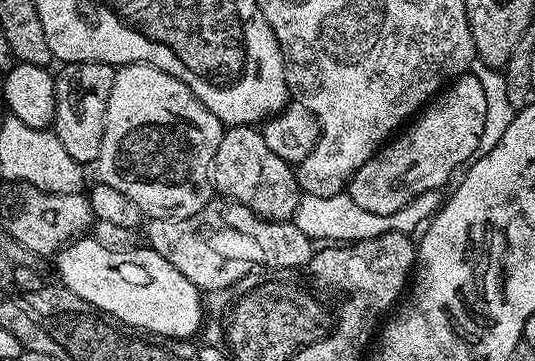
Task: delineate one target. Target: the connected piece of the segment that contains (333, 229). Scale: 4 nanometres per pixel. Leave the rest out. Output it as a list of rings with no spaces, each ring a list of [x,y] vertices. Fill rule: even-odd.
[[[440,189],[425,191],[415,196],[410,203],[392,212],[390,215],[380,215],[367,212],[351,200],[348,193],[342,192],[335,196],[311,196],[302,194],[299,200],[299,208],[295,215],[295,221],[299,232],[312,238],[317,244],[365,244],[369,238],[377,237],[383,233],[403,233],[412,235],[413,230],[420,231],[441,208],[443,194]]]

